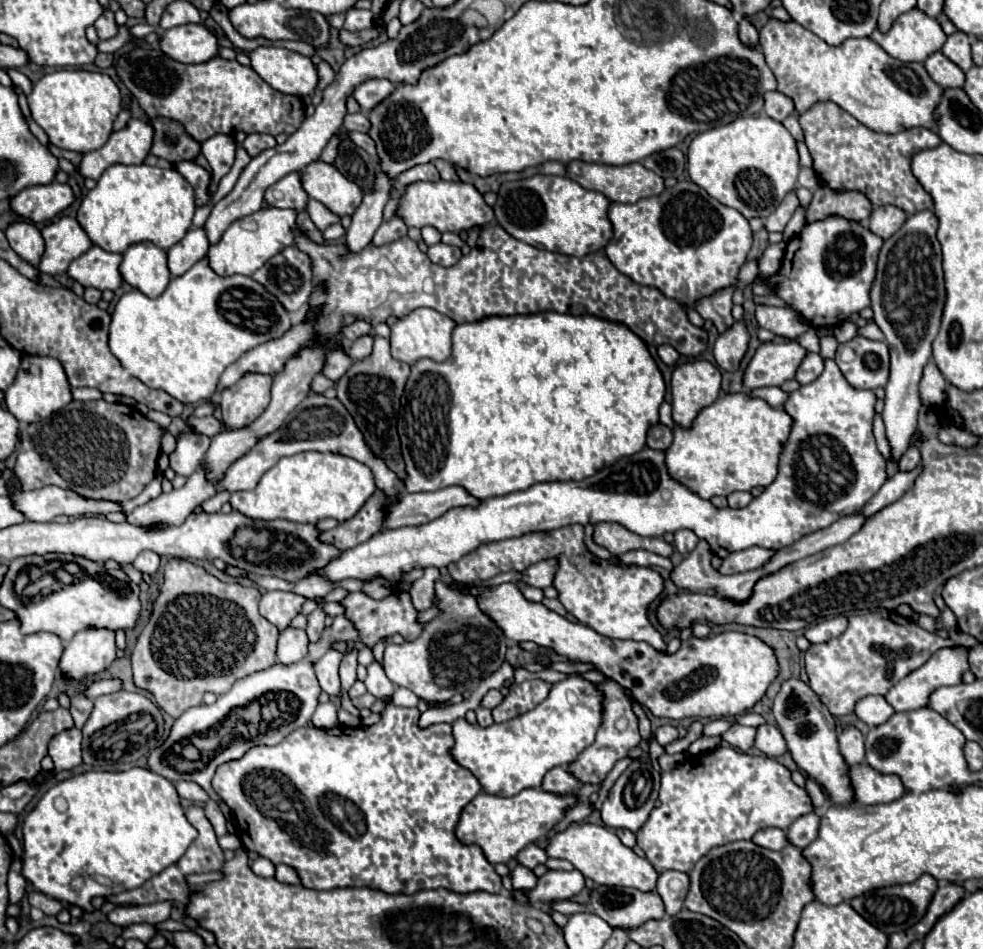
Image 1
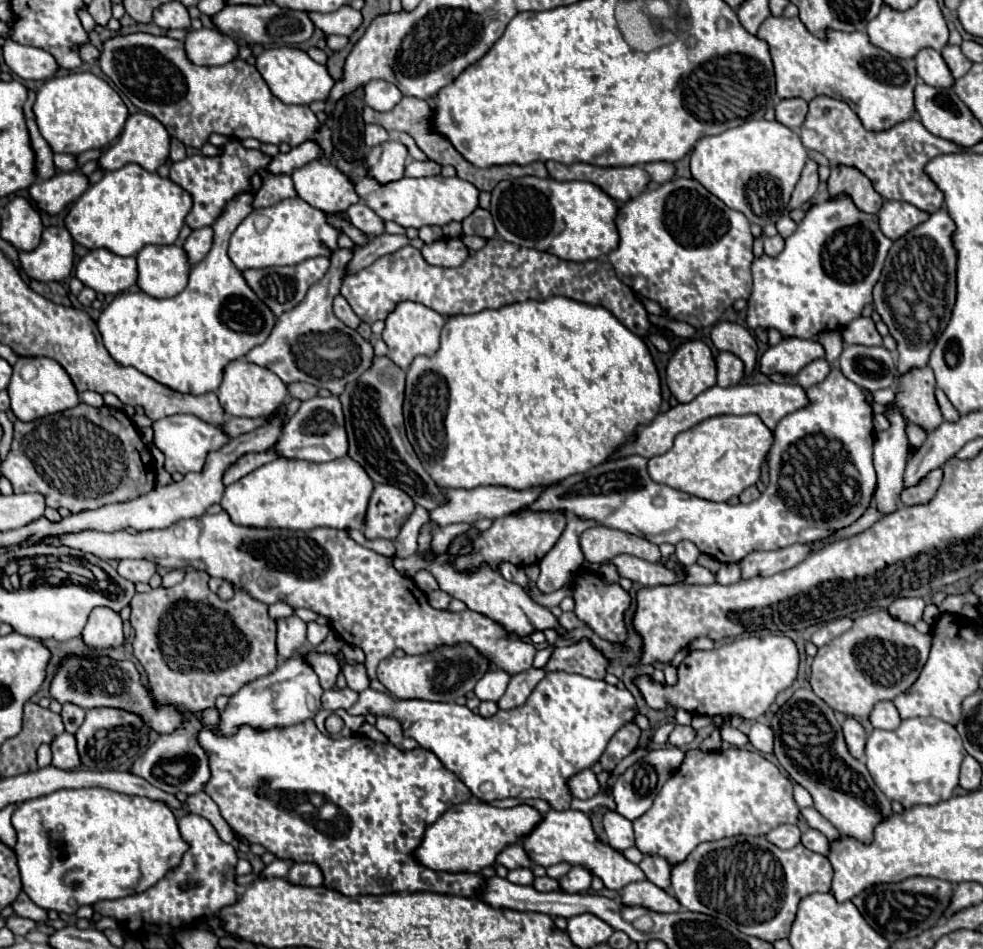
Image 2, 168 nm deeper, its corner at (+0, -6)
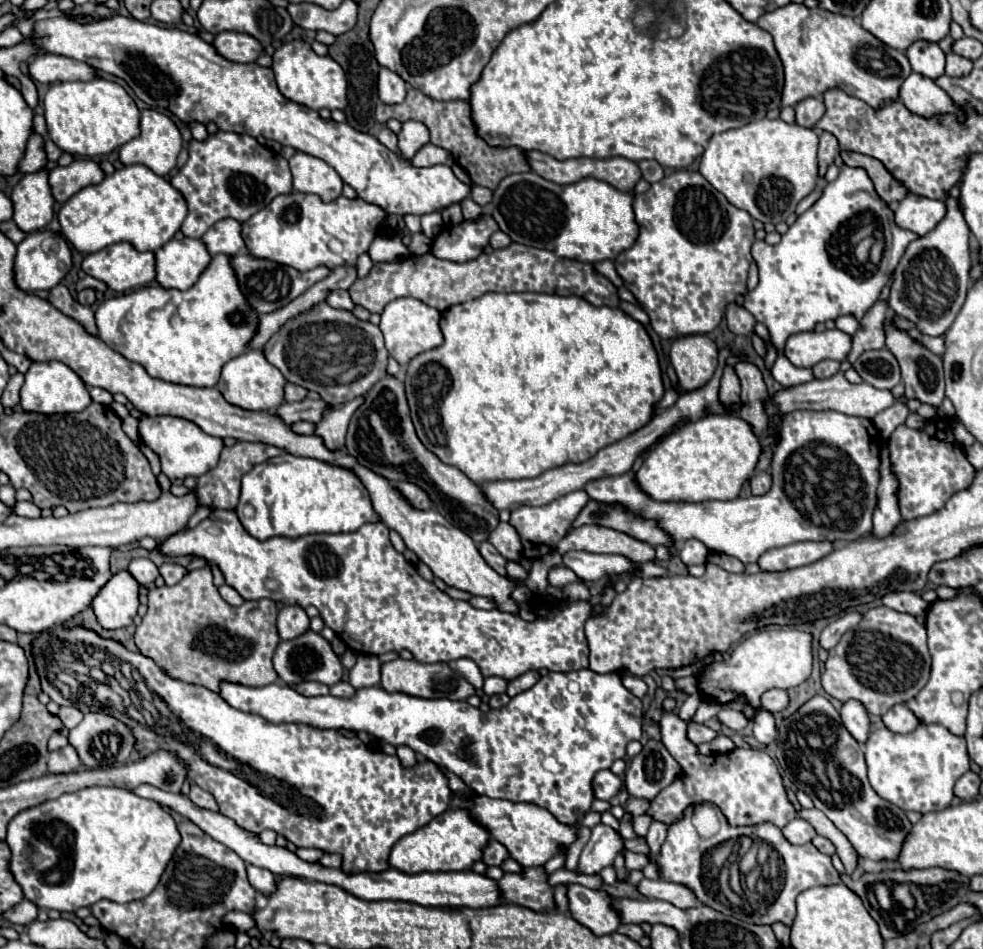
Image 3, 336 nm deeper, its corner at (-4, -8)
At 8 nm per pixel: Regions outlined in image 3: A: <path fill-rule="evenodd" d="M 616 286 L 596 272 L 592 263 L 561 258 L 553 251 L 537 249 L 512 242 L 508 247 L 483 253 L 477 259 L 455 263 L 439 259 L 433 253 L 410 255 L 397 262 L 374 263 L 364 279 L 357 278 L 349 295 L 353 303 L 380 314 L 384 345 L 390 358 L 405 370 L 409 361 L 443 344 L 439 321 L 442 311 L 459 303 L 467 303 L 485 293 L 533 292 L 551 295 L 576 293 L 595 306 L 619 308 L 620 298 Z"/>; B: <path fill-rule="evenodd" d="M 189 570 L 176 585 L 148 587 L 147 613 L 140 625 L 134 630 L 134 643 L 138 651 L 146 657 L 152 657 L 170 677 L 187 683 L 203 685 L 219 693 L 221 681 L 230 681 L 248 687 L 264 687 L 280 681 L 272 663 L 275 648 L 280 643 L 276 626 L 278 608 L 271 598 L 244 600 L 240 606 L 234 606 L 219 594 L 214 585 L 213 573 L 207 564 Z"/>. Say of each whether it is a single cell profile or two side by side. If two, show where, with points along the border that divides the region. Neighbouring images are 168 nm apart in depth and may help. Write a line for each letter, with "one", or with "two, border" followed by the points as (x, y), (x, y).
A: two, border (441, 312), (418, 298), (400, 296), (394, 298), (380, 313)
B: one

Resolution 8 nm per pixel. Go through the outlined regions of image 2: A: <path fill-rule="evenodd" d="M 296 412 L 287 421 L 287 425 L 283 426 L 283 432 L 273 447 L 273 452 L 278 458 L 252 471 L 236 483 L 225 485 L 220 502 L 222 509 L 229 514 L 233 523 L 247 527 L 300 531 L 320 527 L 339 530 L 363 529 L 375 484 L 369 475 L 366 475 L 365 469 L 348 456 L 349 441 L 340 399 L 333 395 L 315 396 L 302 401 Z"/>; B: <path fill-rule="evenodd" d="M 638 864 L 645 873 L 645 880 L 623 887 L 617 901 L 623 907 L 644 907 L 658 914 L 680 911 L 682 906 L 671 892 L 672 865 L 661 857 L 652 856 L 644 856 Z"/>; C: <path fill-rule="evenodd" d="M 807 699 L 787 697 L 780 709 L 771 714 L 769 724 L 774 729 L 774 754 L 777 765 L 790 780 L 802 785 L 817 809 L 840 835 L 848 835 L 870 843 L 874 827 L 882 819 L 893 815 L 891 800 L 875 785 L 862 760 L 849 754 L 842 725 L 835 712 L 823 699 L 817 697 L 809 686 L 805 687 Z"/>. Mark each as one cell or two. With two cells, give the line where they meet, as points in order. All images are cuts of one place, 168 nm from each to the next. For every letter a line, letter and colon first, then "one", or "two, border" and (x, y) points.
A: two, border (347, 456), (325, 462), (287, 459), (284, 457), (278, 458)
B: two, border (646, 879), (663, 890), (670, 891)
C: one

